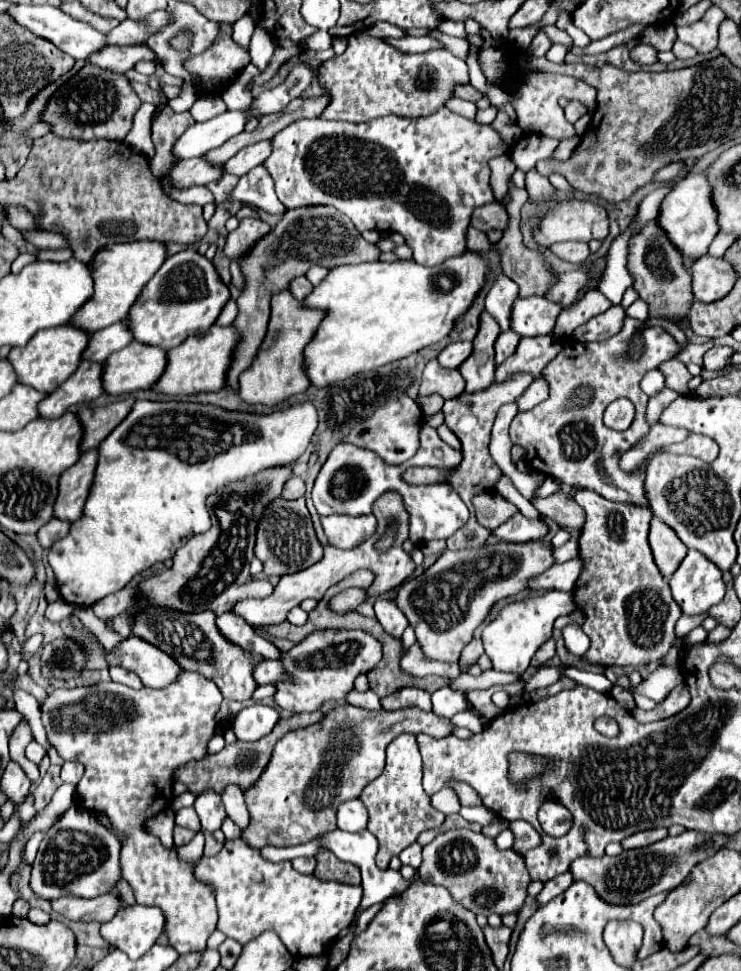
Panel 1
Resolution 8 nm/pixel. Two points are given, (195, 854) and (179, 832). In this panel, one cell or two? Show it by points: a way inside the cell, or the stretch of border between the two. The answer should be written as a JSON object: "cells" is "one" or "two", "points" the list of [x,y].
{"cells":"two","points":[[177,849],[181,849],[182,846],[189,844],[195,838],[195,833]]}

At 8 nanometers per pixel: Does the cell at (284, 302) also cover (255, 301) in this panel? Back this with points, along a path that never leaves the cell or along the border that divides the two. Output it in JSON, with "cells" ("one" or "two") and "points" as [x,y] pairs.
{"cells":"two","points":[[239,379],[240,374],[252,365],[260,349],[260,344],[262,344],[267,334],[271,316],[271,299],[280,292],[289,291]]}

